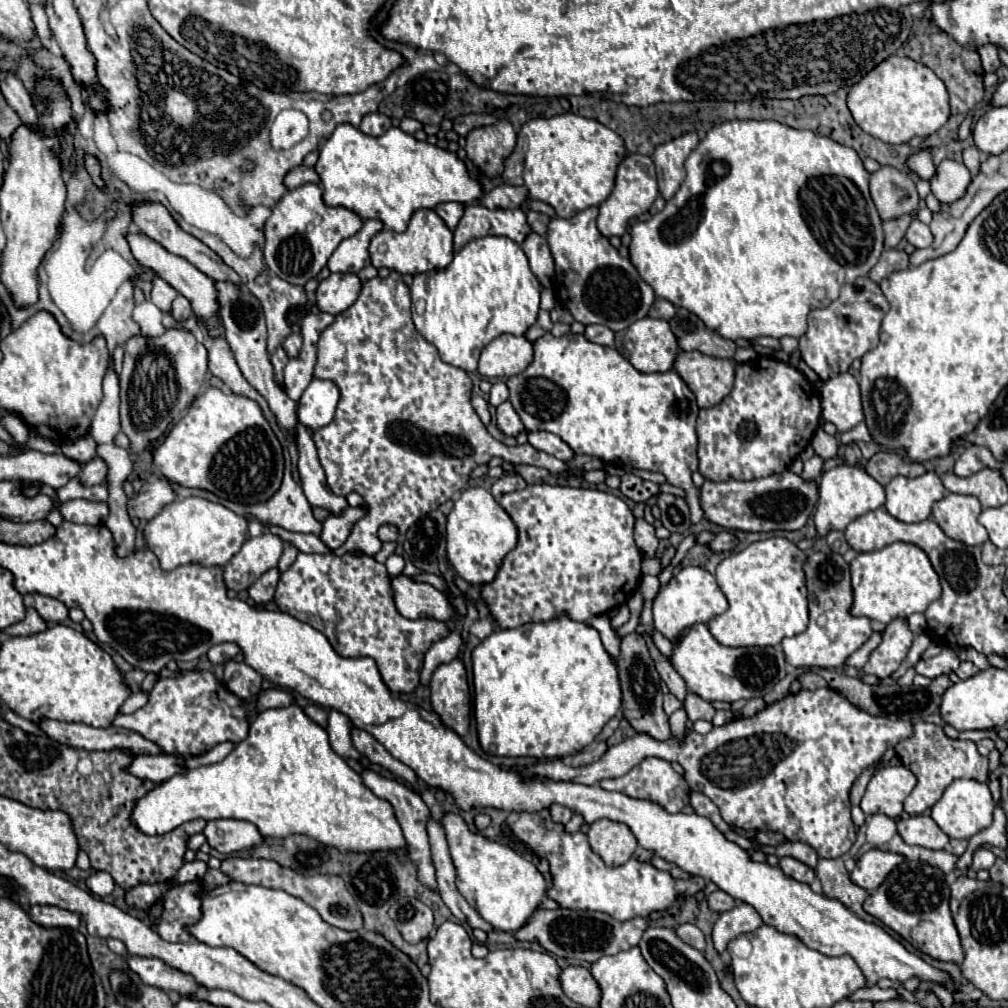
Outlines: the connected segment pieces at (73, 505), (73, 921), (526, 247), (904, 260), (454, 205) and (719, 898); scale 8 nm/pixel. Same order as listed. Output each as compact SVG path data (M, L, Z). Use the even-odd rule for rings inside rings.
M77 499L69 503L61 503L63 519L77 521L77 523L89 523L89 525L101 525L105 523L105 517L109 515L107 503L93 503L87 499Z
M35 905L29 909L29 915L35 923L45 927L71 927L77 929L81 923L81 913L59 909L53 905Z
M529 233L529 237L521 243L521 249L525 251L531 271L535 273L539 283L543 287L551 287L553 277L555 277L555 265L553 265L553 257L551 257L545 237L537 233Z
M887 249L883 251L881 259L877 261L877 265L869 271L869 277L879 283L881 279L885 279L889 273L893 271L901 271L901 269L907 269L909 267L909 255L905 251L899 251L899 249Z
M447 201L447 203L439 203L439 205L435 207L435 213L449 225L449 229L455 229L455 227L457 227L457 221L461 219L463 209L465 209L463 203Z
M721 889L713 891L707 897L707 903L709 903L709 909L717 911L717 913L723 913L723 911L729 911L729 909L735 907L735 899L731 895L727 895L725 891L721 891Z

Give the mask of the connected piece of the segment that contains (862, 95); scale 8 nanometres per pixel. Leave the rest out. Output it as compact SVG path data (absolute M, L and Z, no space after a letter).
M891 55L857 81L847 95L847 107L855 123L883 143L909 143L915 135L929 137L949 119L949 93L943 81L923 63L905 55Z

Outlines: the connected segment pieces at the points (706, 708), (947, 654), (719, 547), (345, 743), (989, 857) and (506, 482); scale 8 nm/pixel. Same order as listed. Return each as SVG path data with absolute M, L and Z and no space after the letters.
M687 693L685 703L683 703L683 709L685 709L685 713L687 713L687 717L691 721L697 721L697 719L711 721L713 715L715 715L715 707L709 701L697 697L695 693Z
M943 647L943 651L941 651L939 655L927 659L927 661L921 659L921 661L915 665L915 671L917 671L919 675L925 675L925 677L929 677L929 679L935 679L935 677L939 677L939 675L949 675L951 671L957 671L959 663L961 663L959 653L957 653L955 649L951 649L951 647Z
M721 531L721 533L717 533L717 535L713 537L713 541L709 543L709 549L711 549L713 553L723 553L723 551L733 549L735 543L737 543L737 541L735 541L735 537L733 537L729 531Z
M335 709L329 711L329 741L331 741L331 747L337 755L341 757L351 757L351 759L363 759L363 755L353 749L353 743L351 743L351 737L349 737L349 719L343 715L343 713L337 713Z
M979 847L975 853L973 853L973 869L979 871L979 869L989 869L991 865L995 863L995 855L987 849L987 847Z
M505 473L501 479L497 479L491 487L491 495L499 501L501 495L505 493L511 493L511 491L519 491L519 489L525 489L527 483L521 475L515 475L515 473Z

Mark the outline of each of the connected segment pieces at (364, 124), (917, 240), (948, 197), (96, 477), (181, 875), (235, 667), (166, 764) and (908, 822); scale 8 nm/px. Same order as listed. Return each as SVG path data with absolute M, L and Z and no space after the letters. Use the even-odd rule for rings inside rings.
M367 113L359 125L359 129L365 133L365 135L381 135L385 133L385 129L391 127L391 119L387 115L381 115L381 113Z
M913 219L909 229L907 229L907 241L915 247L929 247L933 243L933 233L929 229L929 225L921 223L919 219Z
M945 159L937 167L935 177L931 179L931 191L941 203L953 203L961 199L971 183L971 173L963 163Z
M93 459L93 461L85 463L85 469L81 469L79 481L85 487L101 485L105 481L105 465L101 465L101 459Z
M189 861L189 863L185 863L181 869L179 869L179 873L173 877L173 881L181 881L181 883L189 883L189 881L201 881L203 879L203 875L205 875L205 871L208 870L208 865L205 861Z
M227 661L225 663L225 675L223 675L225 685L229 685L229 689L233 693L237 693L241 699L251 699L253 695L259 693L263 677L251 669L245 663L237 663L237 661Z
M135 755L129 771L153 783L167 781L169 777L185 771L185 759L177 755Z
M929 813L911 815L897 821L897 831L909 845L921 845L927 849L945 849L949 837L939 829Z

